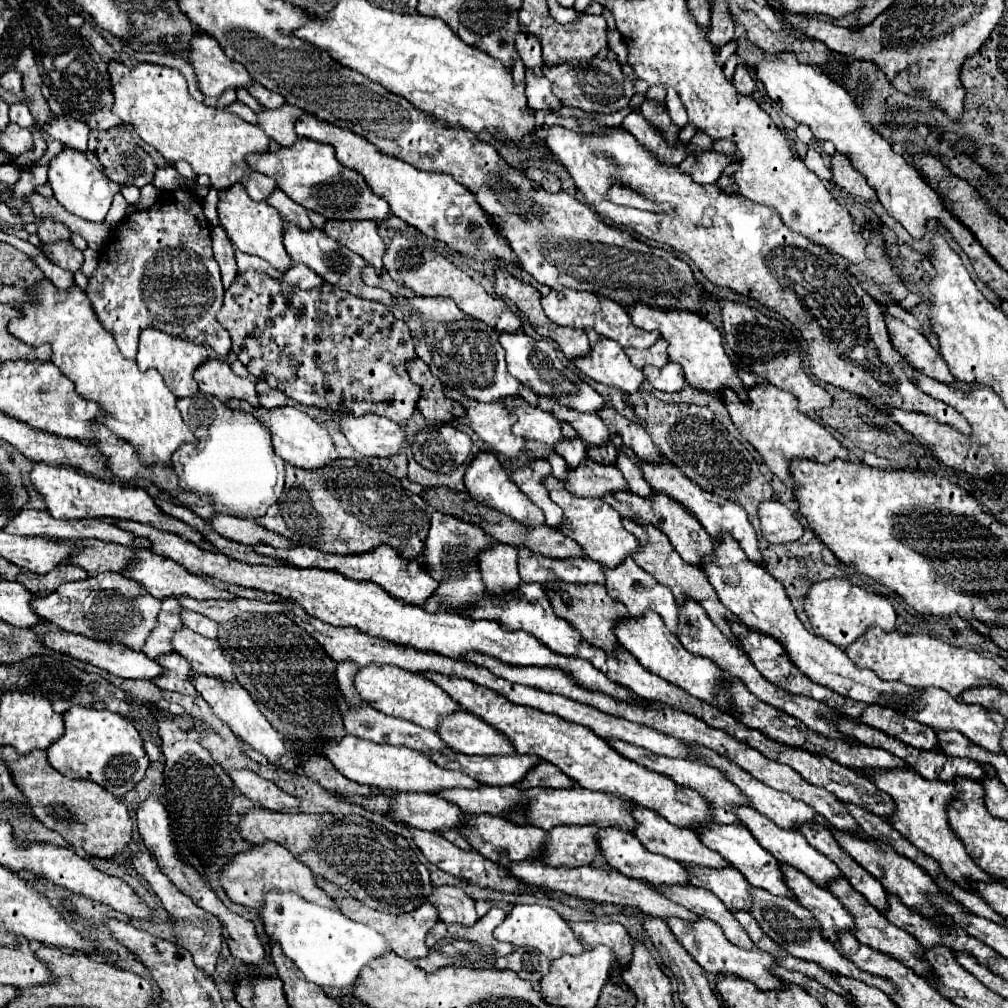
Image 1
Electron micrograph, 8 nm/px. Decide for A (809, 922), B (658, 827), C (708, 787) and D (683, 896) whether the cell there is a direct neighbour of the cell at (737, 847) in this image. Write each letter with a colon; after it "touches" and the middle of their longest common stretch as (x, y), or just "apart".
A: touches (773, 894)
B: touches (712, 849)
C: touches (732, 823)
D: apart

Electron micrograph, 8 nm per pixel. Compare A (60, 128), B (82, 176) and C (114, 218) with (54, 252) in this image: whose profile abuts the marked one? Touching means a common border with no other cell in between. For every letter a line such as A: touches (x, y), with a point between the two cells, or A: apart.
A: apart
B: apart
C: apart

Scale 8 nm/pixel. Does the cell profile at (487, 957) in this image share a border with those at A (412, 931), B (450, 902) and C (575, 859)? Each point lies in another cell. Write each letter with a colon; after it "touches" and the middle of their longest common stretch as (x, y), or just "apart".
A: touches (426, 942)
B: touches (460, 924)
C: apart

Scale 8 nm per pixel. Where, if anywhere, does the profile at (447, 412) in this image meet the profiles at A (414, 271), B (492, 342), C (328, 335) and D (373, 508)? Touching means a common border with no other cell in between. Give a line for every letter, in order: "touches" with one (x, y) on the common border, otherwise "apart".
A: apart
B: touches (431, 371)
C: touches (414, 381)
D: apart

